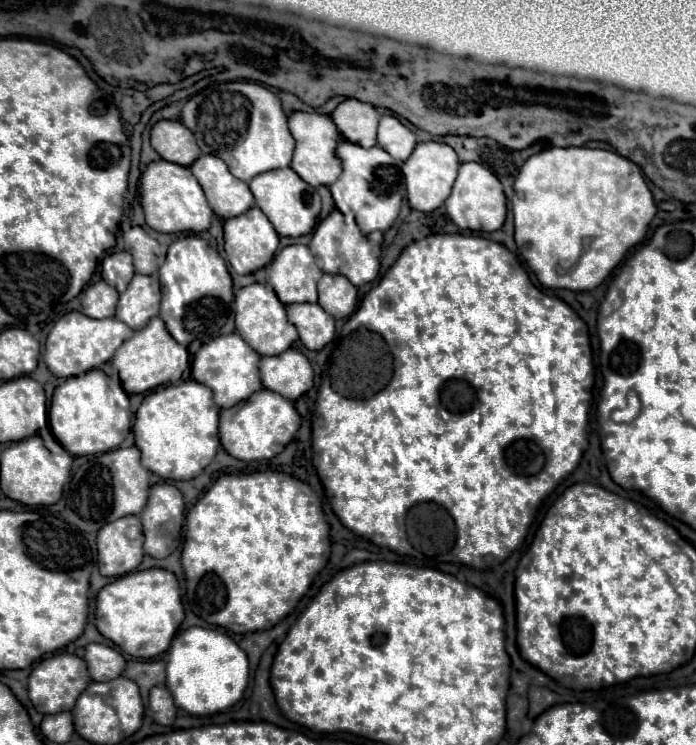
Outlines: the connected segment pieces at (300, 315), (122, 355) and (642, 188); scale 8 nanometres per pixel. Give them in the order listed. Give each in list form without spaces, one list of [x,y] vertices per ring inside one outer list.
[[[317,303],[287,305],[287,317],[297,327],[301,343],[311,351],[323,349],[335,335],[335,319]]]
[[[153,317],[147,327],[133,333],[113,355],[113,367],[123,375],[123,389],[131,393],[145,393],[163,383],[175,383],[181,379],[183,371],[189,367],[189,351],[187,347],[179,345],[165,329],[165,323],[159,317]]]
[[[551,147],[531,155],[523,163],[513,189],[515,195],[521,197],[511,199],[515,215],[515,243],[527,267],[537,275],[539,283],[549,289],[591,291],[601,285],[623,255],[644,241],[651,219],[657,213],[641,169],[619,153],[603,149]]]

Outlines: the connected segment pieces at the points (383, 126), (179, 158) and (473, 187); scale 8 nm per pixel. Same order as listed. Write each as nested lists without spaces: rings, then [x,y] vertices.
[[[383,115],[379,121],[379,133],[377,133],[377,145],[383,147],[389,155],[393,155],[399,161],[409,159],[413,153],[413,147],[417,145],[415,133],[405,127],[397,117]]]
[[[181,121],[155,123],[151,129],[151,145],[165,161],[183,167],[189,167],[201,155],[193,133]]]
[[[461,163],[459,165],[459,175],[453,183],[451,195],[445,201],[445,207],[447,207],[447,215],[453,219],[453,223],[459,229],[485,231],[485,233],[501,229],[505,223],[505,213],[507,213],[501,181],[495,177],[495,173],[491,173],[481,163]]]

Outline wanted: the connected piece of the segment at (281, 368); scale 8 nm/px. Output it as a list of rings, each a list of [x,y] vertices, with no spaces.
[[[287,349],[275,357],[261,357],[261,381],[265,389],[295,401],[313,387],[313,369],[301,351]]]

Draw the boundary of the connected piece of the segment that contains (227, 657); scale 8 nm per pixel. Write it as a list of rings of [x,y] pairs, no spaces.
[[[203,627],[179,631],[169,649],[167,689],[175,705],[191,715],[213,715],[235,705],[247,687],[249,663],[245,651],[225,633]]]

